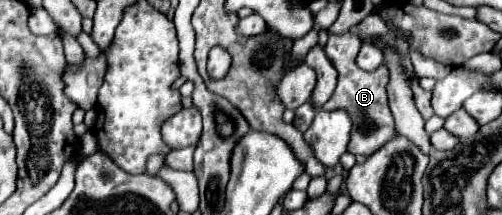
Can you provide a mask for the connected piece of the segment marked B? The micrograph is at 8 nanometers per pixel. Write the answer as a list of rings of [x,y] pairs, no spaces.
[[[343,34],[343,36],[329,36],[327,40],[327,58],[331,60],[331,64],[335,66],[335,70],[339,72],[339,82],[337,88],[331,96],[331,100],[323,106],[323,110],[345,110],[353,122],[353,130],[351,130],[351,142],[349,142],[349,152],[351,154],[363,154],[363,156],[371,156],[373,152],[377,152],[381,146],[385,146],[389,140],[393,140],[397,136],[395,130],[395,122],[389,110],[389,102],[387,102],[387,82],[389,82],[389,68],[383,66],[375,72],[365,72],[355,64],[357,52],[359,52],[359,38],[353,34]]]

